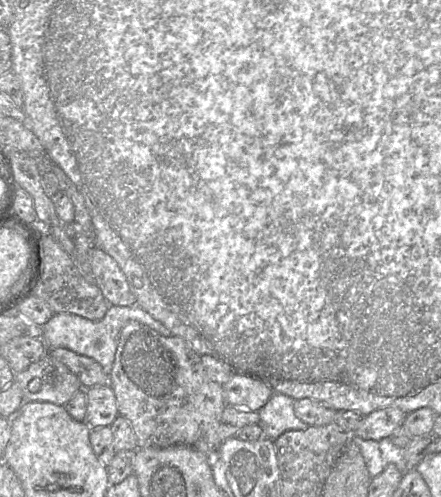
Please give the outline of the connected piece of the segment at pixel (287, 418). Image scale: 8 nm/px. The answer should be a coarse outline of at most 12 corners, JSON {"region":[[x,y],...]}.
{"region":[[273,393],[258,411],[263,438],[276,441],[309,425],[294,412],[294,399]]}

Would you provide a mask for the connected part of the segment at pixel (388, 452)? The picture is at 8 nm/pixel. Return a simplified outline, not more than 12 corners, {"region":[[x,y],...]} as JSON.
{"region":[[351,435],[371,478],[387,465],[410,470],[403,450],[386,437],[365,440]]}

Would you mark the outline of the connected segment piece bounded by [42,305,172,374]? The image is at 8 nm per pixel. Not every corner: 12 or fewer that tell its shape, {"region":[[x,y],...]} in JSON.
{"region":[[109,305],[92,321],[55,313],[43,326],[48,348],[92,358],[110,374],[129,321],[172,335],[138,305]]}

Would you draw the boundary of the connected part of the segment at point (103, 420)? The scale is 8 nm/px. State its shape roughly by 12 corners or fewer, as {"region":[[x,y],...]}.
{"region":[[110,385],[86,389],[86,423],[111,426],[119,416]]}

